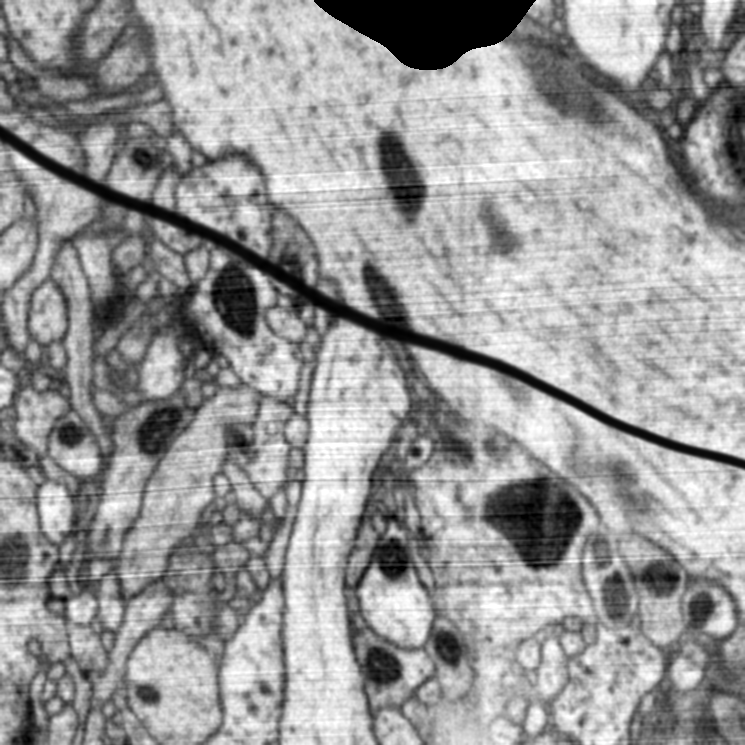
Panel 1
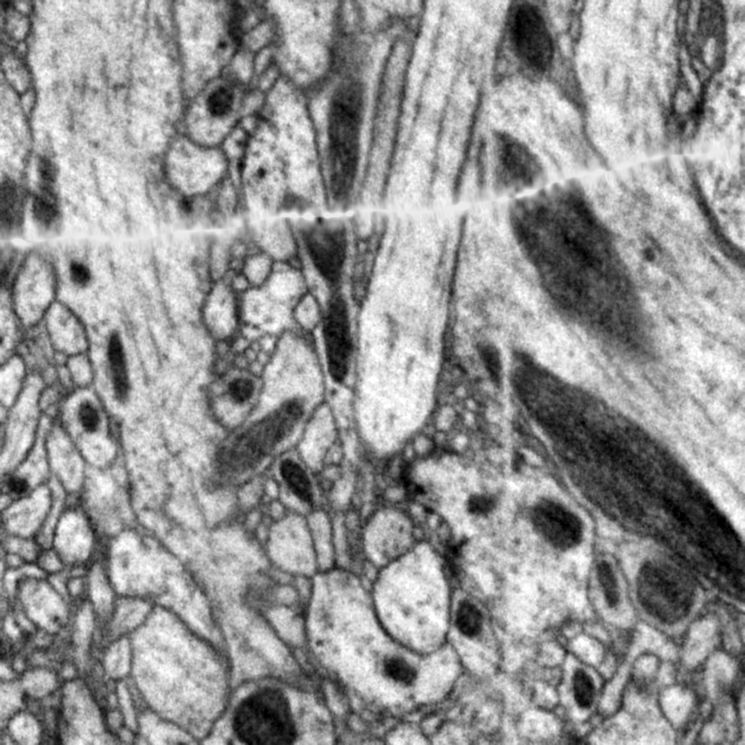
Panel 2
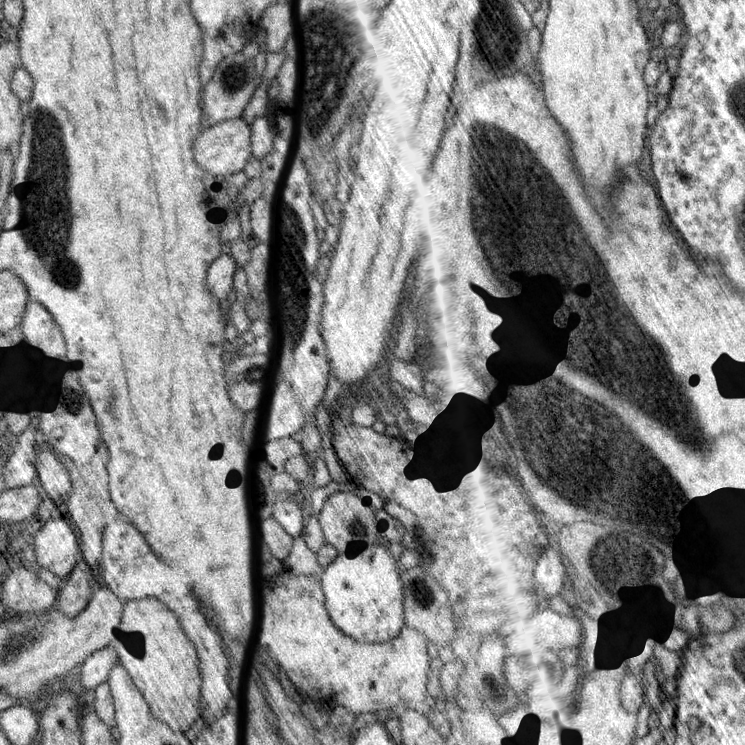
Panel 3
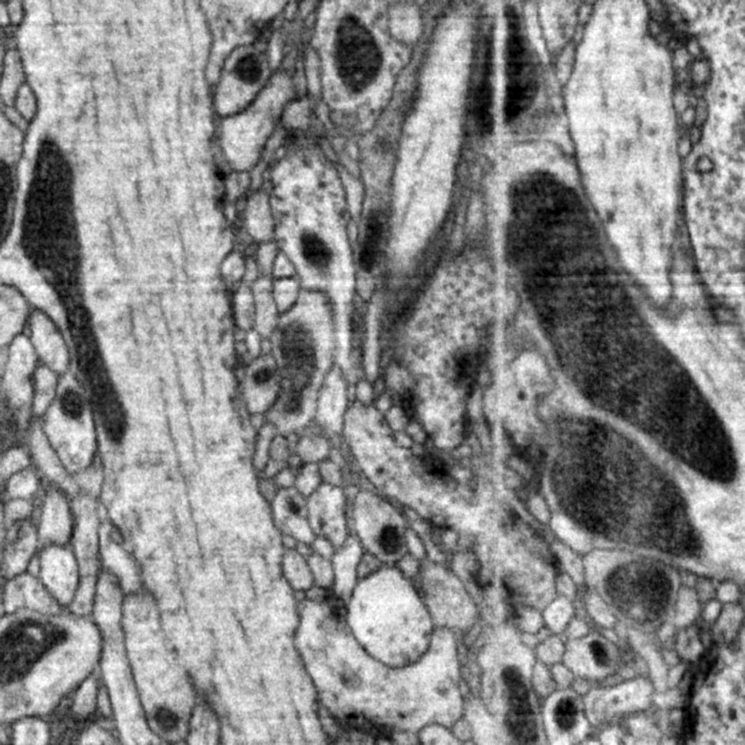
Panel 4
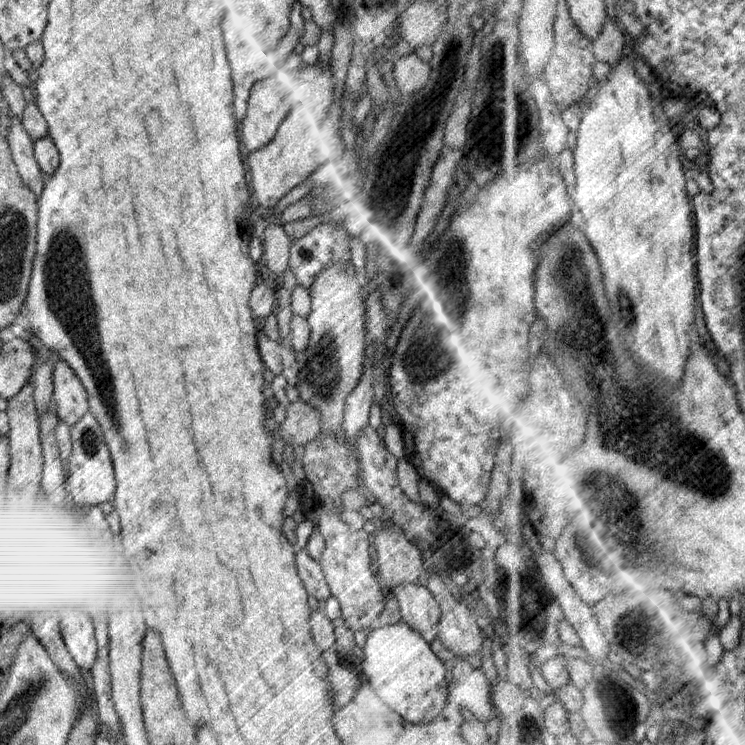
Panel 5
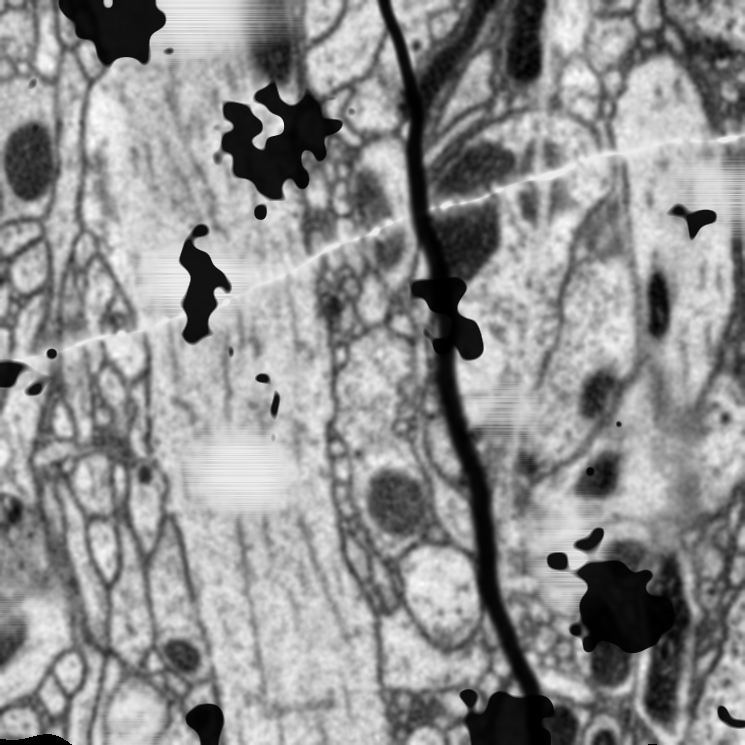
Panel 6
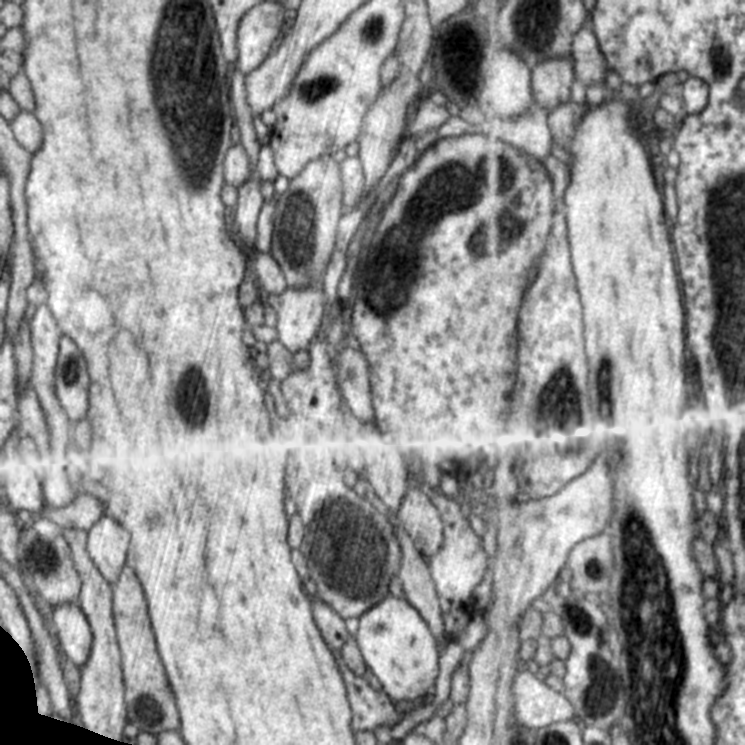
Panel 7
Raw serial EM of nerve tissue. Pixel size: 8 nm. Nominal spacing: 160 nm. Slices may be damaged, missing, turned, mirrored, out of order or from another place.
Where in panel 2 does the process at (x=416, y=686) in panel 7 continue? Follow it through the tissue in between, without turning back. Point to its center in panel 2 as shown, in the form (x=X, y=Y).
(x=412, y=598)

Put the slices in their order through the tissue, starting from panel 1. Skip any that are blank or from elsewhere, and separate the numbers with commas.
1, 2, 3, 4, 5, 6, 7

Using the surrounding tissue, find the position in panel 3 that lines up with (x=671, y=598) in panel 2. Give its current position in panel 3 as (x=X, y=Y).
(x=637, y=572)

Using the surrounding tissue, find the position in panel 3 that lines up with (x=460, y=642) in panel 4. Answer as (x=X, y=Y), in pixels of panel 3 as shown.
(x=432, y=629)

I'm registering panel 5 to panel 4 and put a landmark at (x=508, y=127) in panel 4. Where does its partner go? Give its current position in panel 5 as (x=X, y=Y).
(x=519, y=161)

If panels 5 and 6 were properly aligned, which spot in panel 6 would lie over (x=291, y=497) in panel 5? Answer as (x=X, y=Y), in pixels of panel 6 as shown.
(x=331, y=402)

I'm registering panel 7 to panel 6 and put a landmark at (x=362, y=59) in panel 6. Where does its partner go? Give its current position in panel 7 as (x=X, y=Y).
(x=285, y=105)

